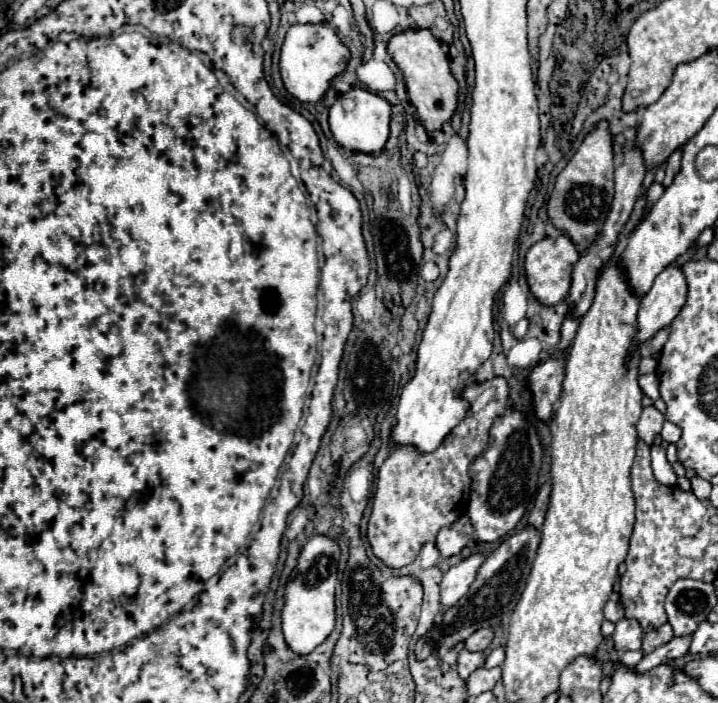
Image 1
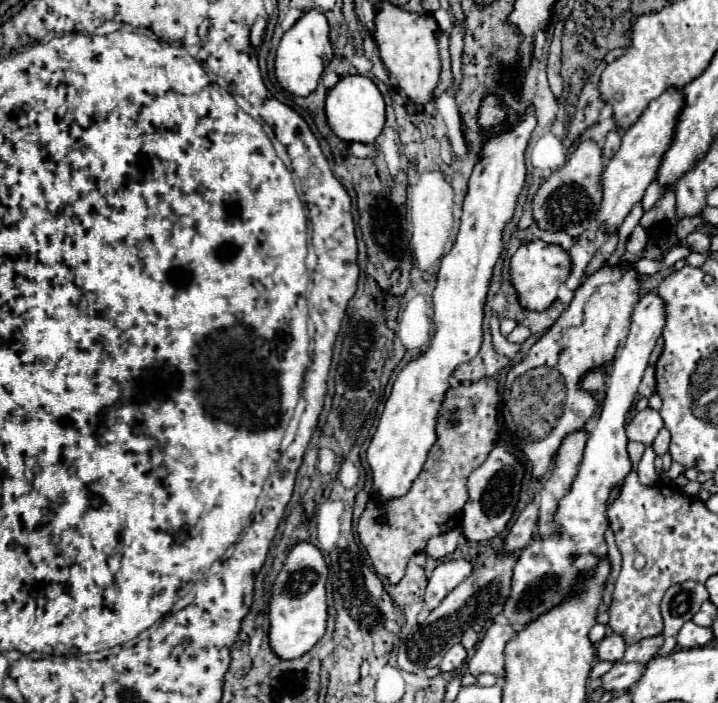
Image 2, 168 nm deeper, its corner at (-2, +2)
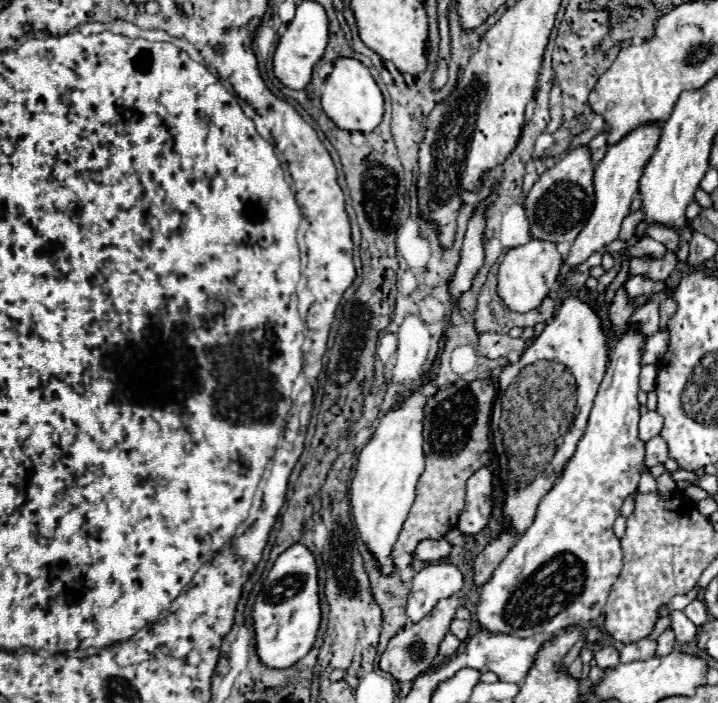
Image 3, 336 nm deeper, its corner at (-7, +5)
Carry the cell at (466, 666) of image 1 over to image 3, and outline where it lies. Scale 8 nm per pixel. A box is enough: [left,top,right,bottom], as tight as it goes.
[440,634,460,656]

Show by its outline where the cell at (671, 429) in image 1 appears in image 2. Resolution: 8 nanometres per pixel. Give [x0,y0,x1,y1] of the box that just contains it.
[653,429,671,455]

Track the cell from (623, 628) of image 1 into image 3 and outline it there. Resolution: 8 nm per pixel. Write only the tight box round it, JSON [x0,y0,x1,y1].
[594,646,618,668]

